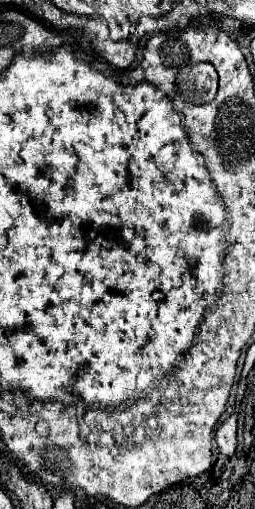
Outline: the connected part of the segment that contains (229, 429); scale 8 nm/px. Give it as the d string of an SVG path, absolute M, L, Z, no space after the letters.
M231 414L215 432L215 440L219 446L219 454L223 456L233 456L235 446L237 446L237 414Z

